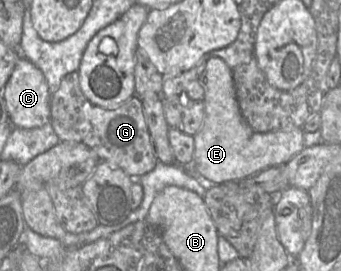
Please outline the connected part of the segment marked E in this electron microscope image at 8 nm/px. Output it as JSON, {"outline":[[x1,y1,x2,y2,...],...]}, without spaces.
{"outline":[[211,57,204,71,205,116,200,130,194,137,194,167,210,184,240,181,270,167,284,166,305,148,303,128,279,130,268,133,254,131,243,118,234,85,233,70,219,57]]}

